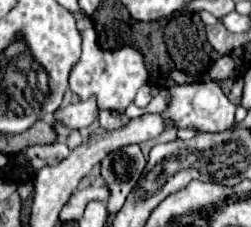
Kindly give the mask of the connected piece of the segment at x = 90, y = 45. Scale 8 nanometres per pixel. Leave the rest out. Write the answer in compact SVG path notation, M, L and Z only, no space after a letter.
M93 28L83 30L81 36L83 36L83 46L81 46L83 52L69 74L71 92L75 92L81 100L95 94L101 110L125 110L135 100L137 90L149 80L149 72L141 52L129 46L123 46L119 50L103 50L97 44L97 34Z

